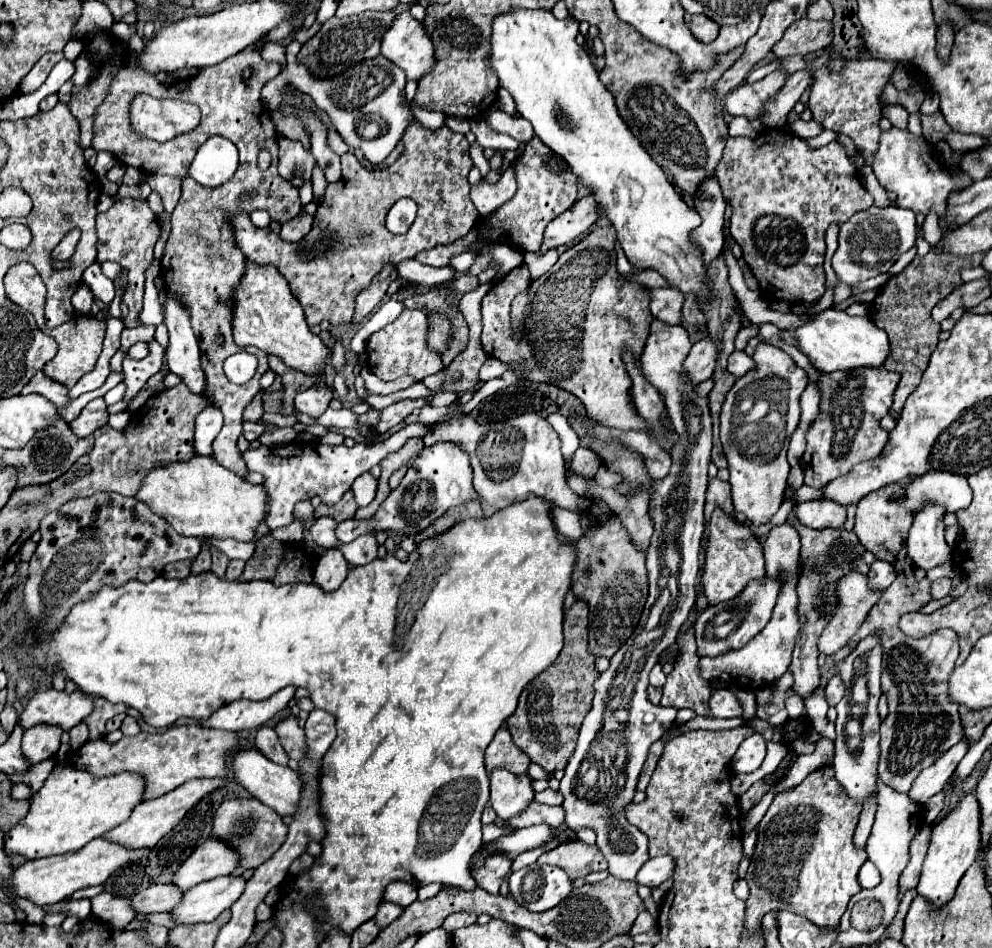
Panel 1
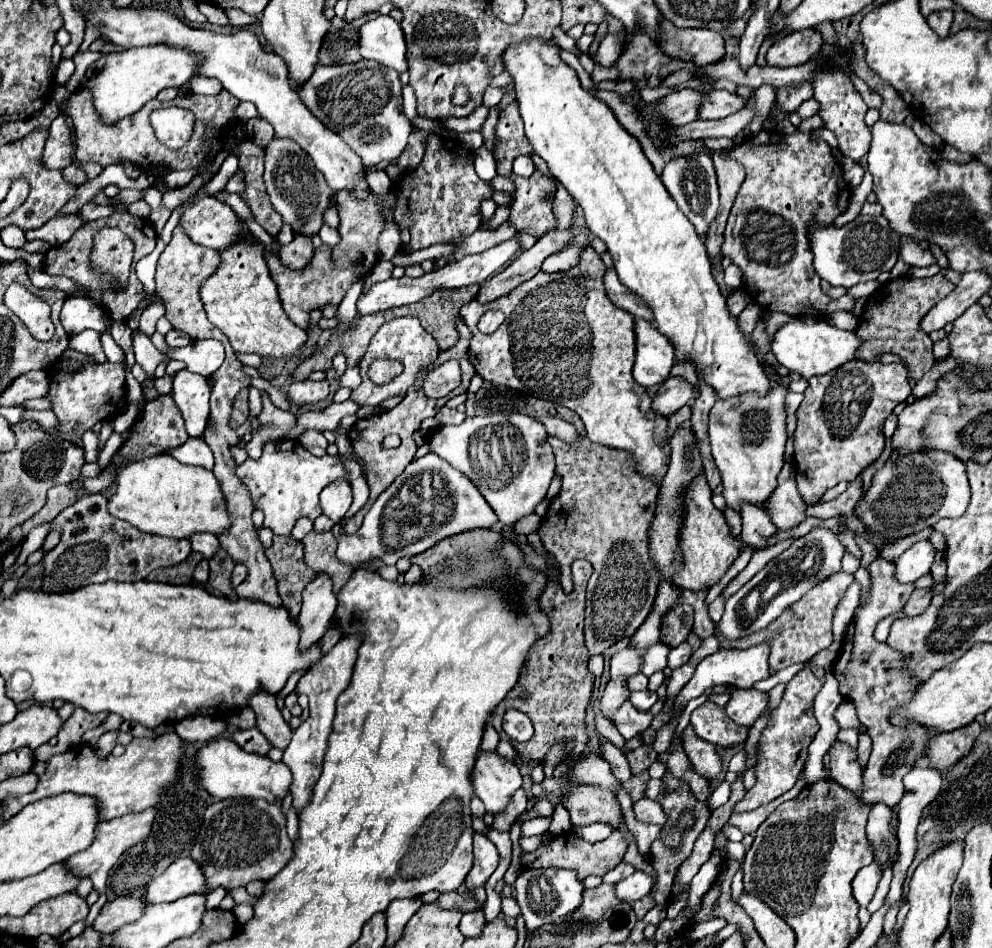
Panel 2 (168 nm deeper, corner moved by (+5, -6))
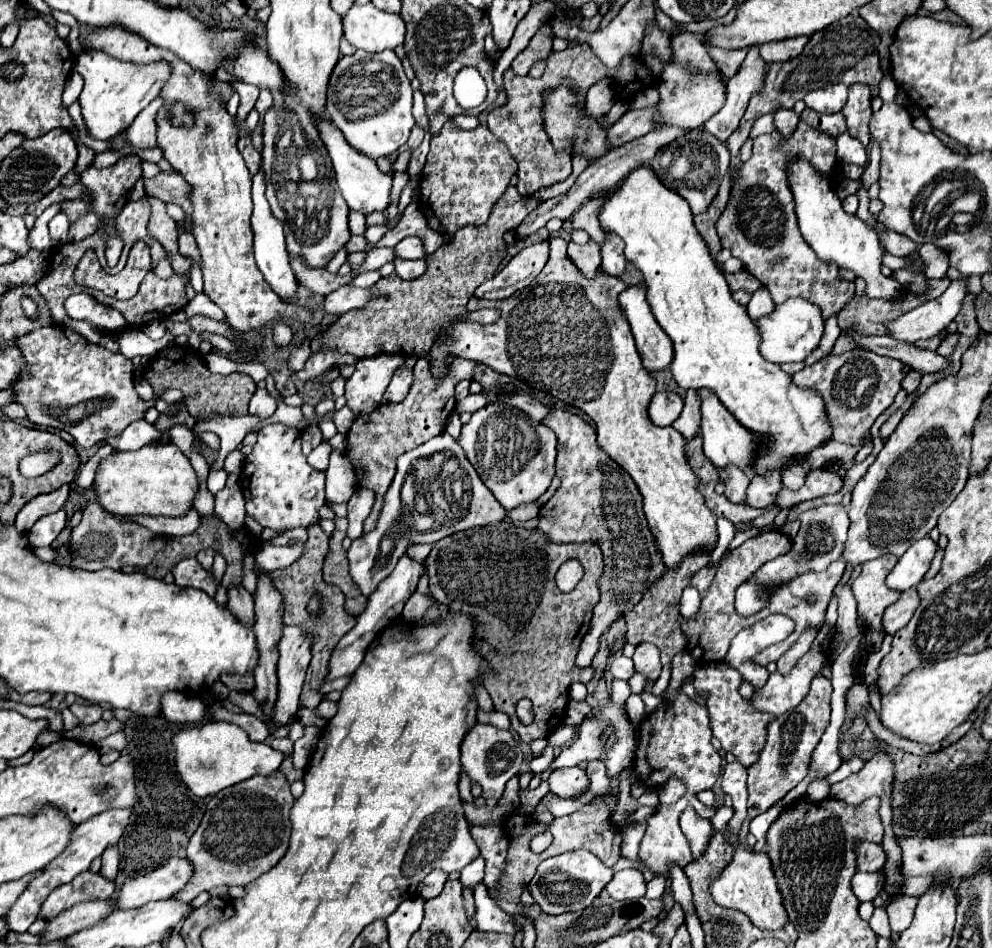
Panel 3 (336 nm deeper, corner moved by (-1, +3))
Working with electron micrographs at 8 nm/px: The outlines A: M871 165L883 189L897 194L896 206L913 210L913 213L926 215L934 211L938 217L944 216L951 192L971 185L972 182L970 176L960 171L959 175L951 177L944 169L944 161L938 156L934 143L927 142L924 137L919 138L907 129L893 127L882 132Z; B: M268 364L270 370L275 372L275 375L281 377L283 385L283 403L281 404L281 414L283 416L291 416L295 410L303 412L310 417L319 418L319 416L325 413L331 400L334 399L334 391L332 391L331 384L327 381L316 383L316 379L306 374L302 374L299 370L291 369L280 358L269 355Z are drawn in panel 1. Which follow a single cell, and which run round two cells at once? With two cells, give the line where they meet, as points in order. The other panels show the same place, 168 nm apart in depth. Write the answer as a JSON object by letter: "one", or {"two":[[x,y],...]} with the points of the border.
{"A":"one","B":{"two":[[316,383],[300,390],[294,396],[293,406],[296,409]]}}

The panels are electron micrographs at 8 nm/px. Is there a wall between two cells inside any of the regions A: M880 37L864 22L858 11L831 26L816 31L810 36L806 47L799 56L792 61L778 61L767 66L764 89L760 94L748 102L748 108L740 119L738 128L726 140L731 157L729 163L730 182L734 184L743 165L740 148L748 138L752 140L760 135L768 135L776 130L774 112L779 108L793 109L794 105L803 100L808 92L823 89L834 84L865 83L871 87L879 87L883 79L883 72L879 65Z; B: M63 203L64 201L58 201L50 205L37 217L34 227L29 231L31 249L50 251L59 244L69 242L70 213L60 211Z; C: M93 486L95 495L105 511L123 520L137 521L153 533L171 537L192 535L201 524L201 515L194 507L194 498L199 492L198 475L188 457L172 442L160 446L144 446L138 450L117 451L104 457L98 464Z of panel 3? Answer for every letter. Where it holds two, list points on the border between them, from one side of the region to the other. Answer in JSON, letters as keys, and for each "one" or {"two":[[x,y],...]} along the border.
{"A":{"two":[[772,114],[770,112],[762,114],[749,130],[749,137]]},"B":{"two":[[59,210],[47,223],[54,246]]},"C":{"two":[[192,509],[182,516],[141,514],[122,515],[120,517]]}}

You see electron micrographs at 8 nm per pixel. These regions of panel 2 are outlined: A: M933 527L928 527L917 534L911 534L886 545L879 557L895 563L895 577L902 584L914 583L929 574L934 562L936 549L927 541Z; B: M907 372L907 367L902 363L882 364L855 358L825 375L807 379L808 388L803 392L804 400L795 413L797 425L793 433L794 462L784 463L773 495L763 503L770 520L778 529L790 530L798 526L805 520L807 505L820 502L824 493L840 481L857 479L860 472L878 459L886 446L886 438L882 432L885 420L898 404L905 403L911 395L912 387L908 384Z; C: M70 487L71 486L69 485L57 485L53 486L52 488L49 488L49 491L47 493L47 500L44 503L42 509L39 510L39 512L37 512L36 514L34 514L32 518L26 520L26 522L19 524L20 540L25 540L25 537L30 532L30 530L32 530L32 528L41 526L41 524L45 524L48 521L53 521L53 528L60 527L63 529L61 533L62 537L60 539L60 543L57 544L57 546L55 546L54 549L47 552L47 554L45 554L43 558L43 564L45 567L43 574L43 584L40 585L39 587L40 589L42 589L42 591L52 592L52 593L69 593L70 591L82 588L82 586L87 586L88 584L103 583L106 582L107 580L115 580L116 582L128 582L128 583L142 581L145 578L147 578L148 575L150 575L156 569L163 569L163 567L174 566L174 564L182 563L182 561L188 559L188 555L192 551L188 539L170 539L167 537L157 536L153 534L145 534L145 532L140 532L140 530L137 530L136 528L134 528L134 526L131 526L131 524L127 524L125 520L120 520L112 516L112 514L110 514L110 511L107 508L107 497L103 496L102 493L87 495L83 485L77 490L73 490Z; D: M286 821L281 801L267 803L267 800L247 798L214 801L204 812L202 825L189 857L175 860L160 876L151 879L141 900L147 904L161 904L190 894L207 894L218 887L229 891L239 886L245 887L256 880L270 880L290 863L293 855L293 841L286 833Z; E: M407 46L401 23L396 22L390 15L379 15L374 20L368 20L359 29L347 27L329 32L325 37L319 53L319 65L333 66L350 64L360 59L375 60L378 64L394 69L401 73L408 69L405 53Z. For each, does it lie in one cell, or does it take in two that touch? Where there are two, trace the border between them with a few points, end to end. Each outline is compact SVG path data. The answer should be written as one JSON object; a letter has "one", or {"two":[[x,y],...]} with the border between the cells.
{"A":{"two":[[926,541],[917,540],[895,560],[895,563]]},"B":{"two":[[794,462],[796,488],[806,505]]},"C":{"two":[[87,495],[80,496],[68,505],[53,521]]},"D":{"two":[[188,857],[199,866],[204,876],[204,885],[201,892]]},"E":{"two":[[358,29],[358,51],[362,58]]}}

